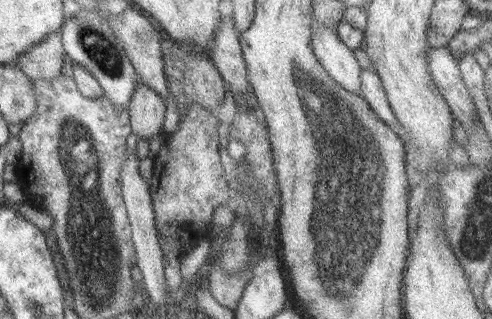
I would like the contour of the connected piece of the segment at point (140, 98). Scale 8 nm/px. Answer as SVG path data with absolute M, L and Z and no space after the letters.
M141 82L133 91L128 105L132 132L141 139L151 140L154 134L163 132L166 102L149 85Z

